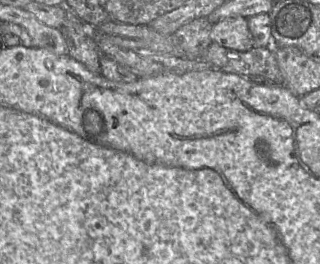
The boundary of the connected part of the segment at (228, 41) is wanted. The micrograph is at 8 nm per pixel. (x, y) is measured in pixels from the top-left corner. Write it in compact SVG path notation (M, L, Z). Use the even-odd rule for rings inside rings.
M229 17L213 24L211 41L236 51L247 51L254 46L245 17Z

